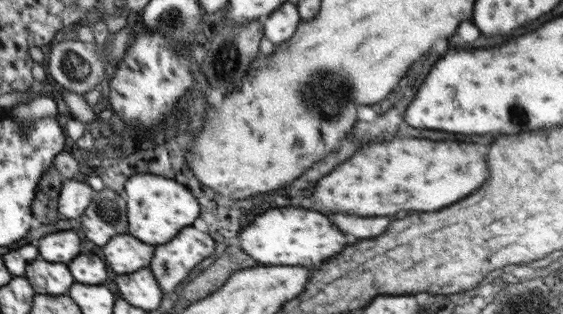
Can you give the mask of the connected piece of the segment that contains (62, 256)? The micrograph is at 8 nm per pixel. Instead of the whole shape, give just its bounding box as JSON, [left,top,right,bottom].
[38,230,82,264]

